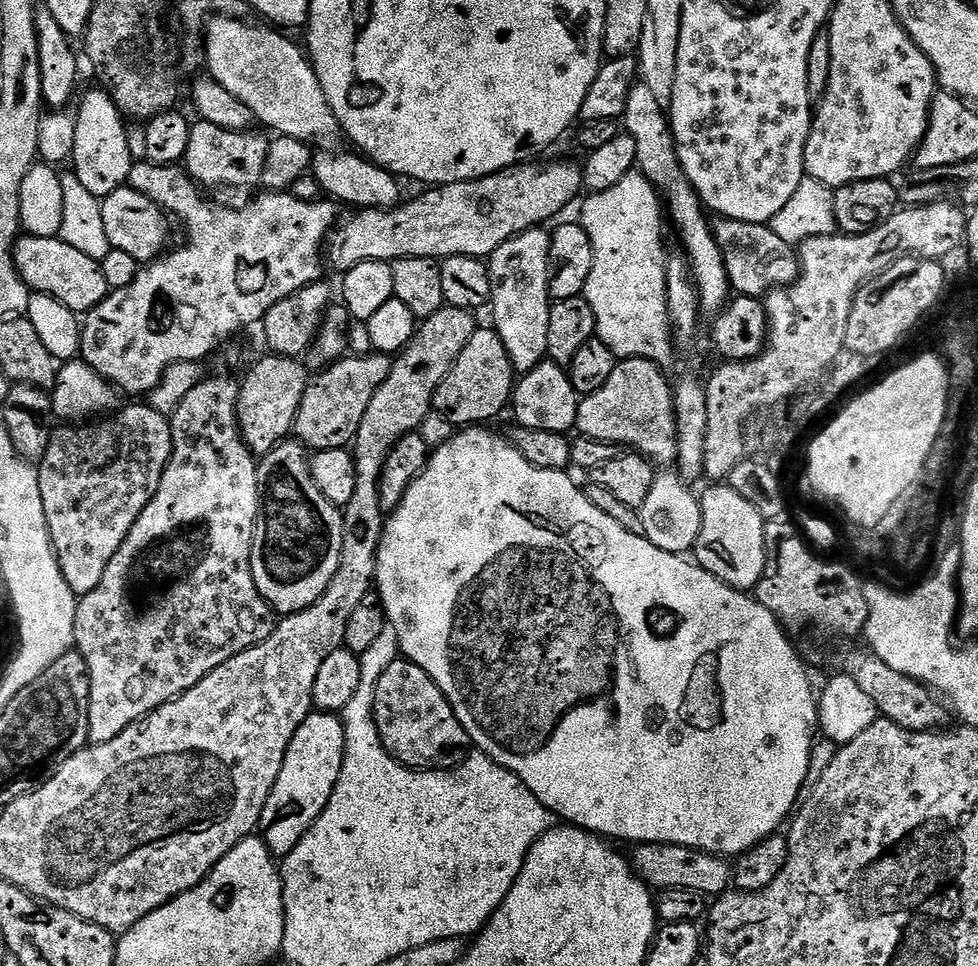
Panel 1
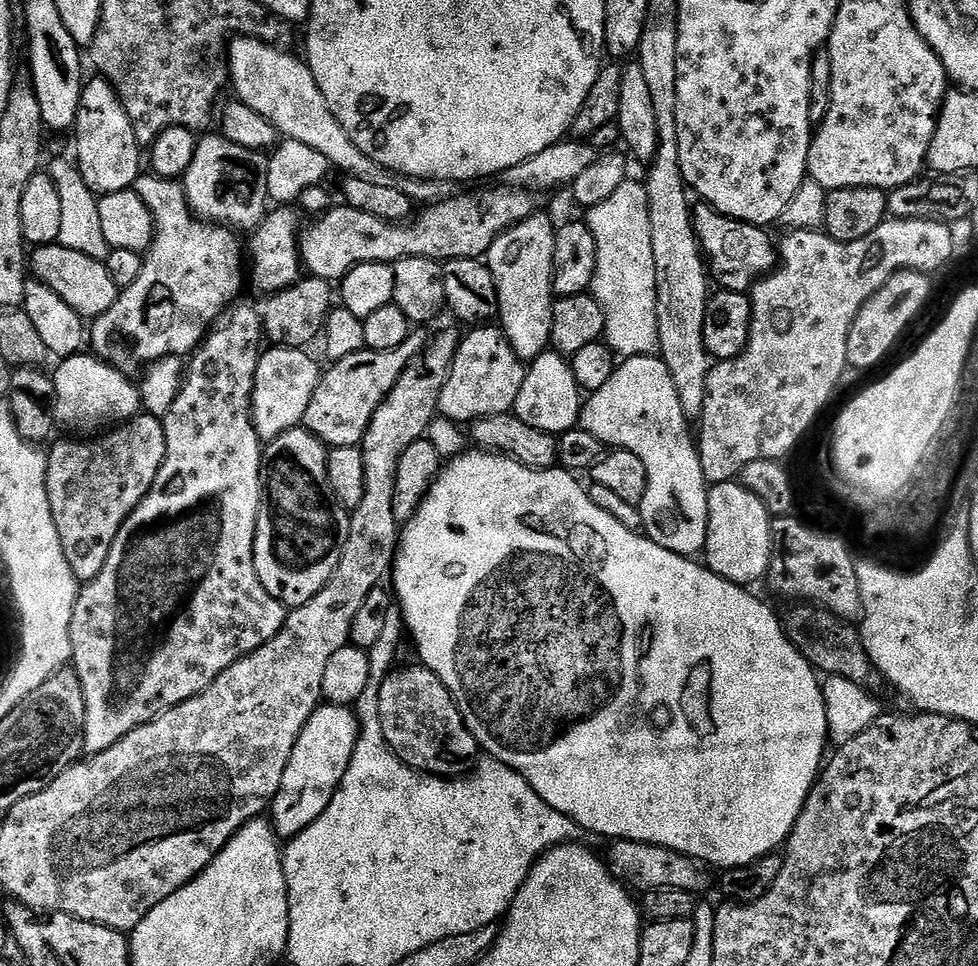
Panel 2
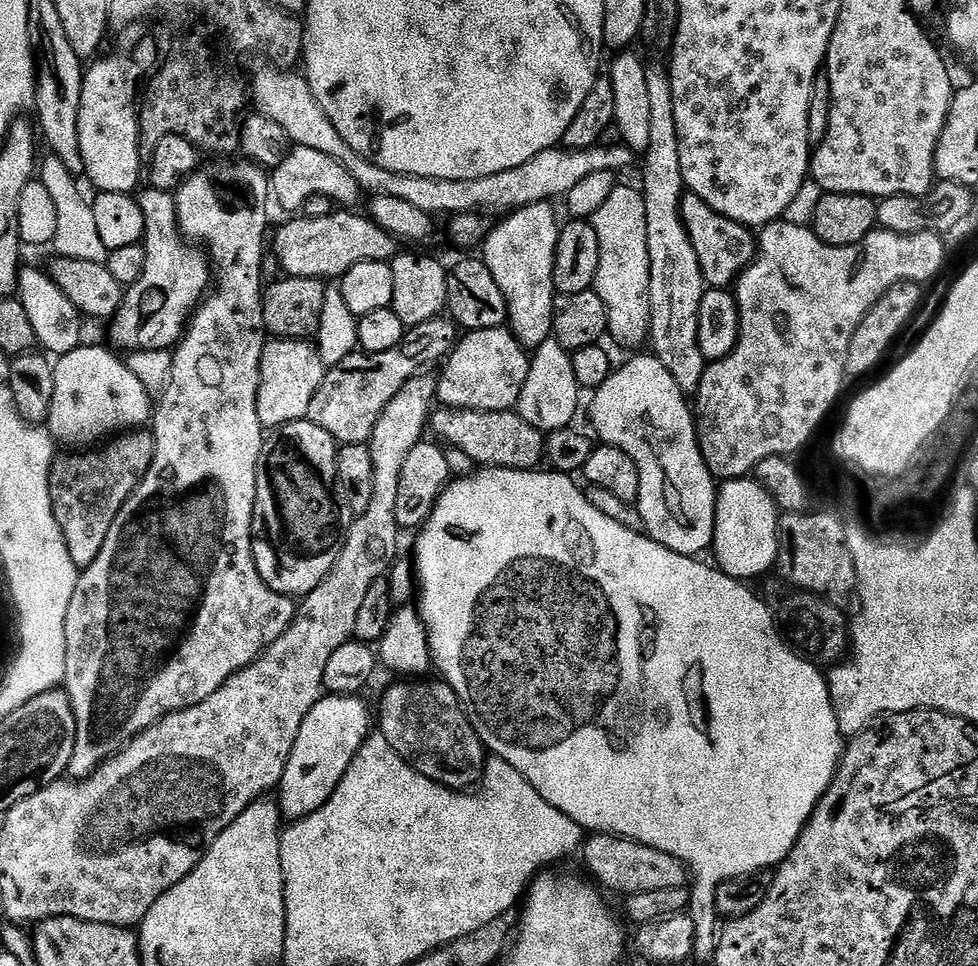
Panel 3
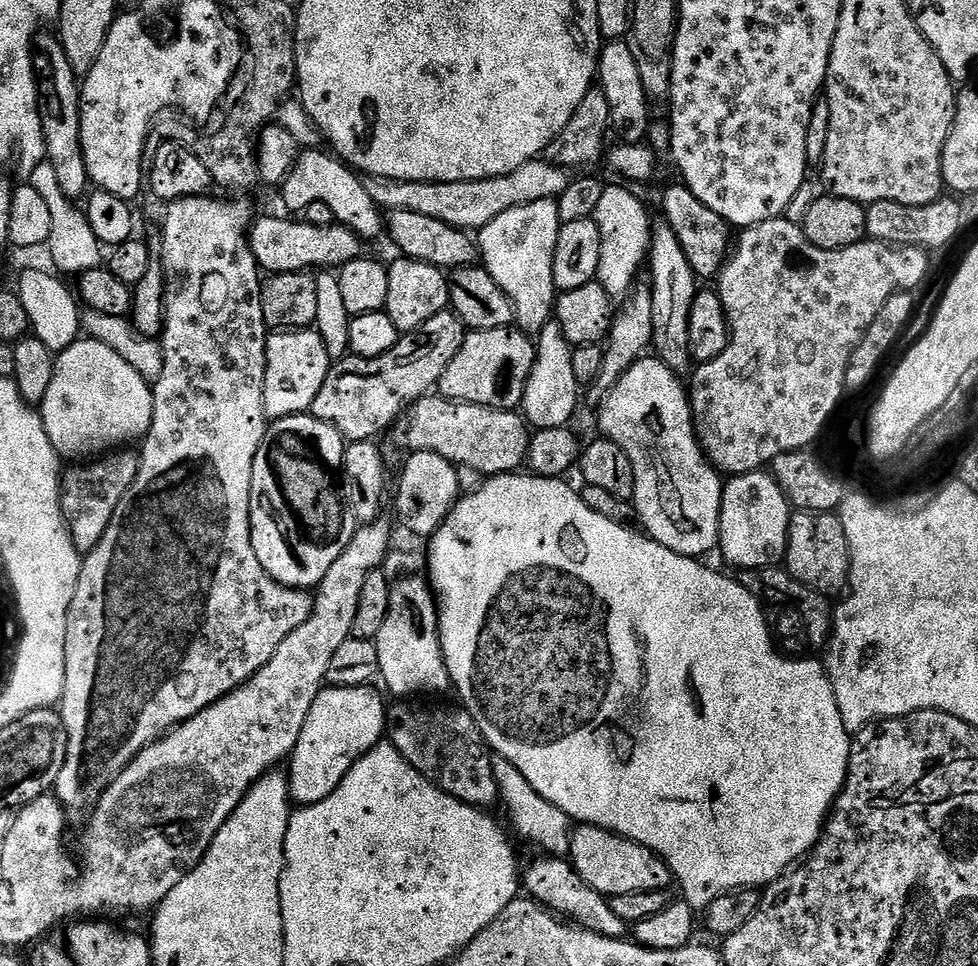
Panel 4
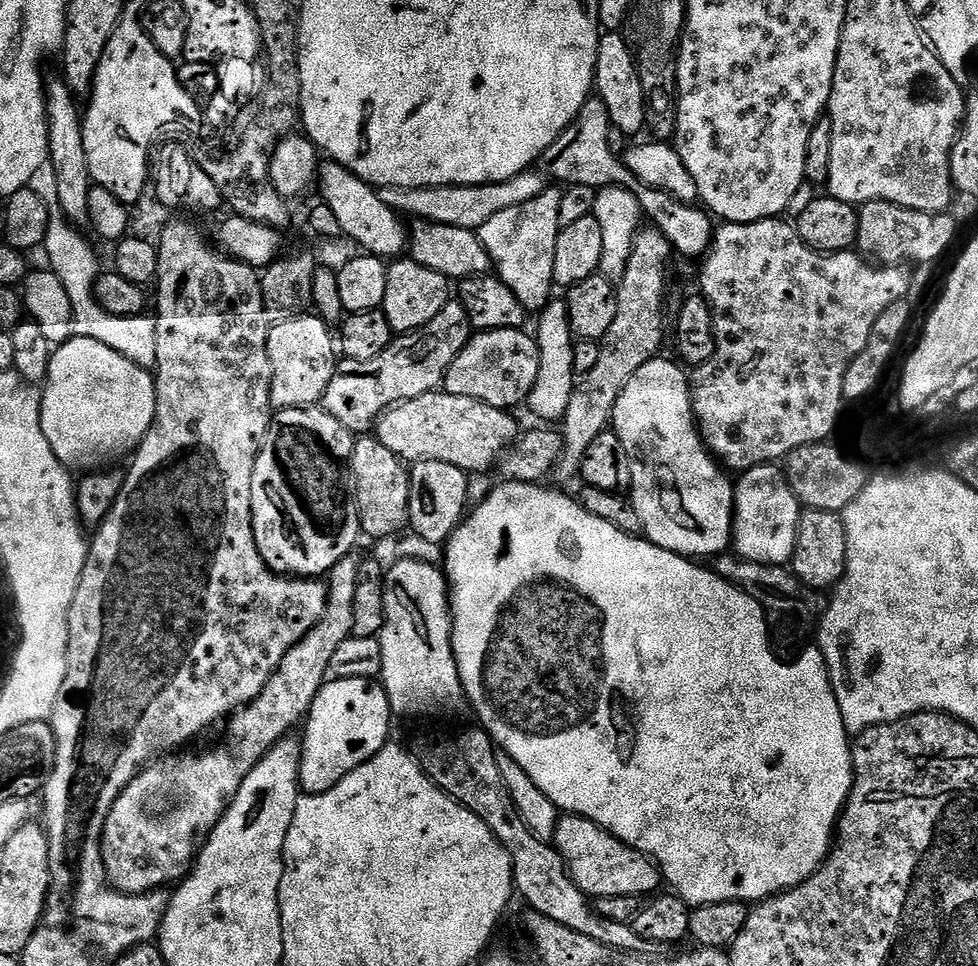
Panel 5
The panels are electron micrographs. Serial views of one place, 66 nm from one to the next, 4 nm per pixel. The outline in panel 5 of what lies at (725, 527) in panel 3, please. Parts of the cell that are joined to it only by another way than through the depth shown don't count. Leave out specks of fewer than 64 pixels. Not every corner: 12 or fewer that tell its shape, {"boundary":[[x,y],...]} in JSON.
{"boundary":[[783,467],[749,468],[734,484],[735,555],[784,566],[802,506]]}

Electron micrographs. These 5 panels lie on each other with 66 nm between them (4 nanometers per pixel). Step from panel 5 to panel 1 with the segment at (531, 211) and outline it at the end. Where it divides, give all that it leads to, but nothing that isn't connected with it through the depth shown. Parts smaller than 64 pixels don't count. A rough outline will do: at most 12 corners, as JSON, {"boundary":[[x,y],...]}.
{"boundary":[[551,235],[487,257],[492,320],[513,370],[545,363]]}

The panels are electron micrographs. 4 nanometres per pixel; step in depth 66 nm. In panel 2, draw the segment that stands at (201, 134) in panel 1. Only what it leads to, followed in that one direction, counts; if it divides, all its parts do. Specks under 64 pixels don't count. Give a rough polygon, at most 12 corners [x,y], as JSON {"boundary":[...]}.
{"boundary":[[197,139],[182,177],[193,216],[240,234],[270,211],[265,157]]}

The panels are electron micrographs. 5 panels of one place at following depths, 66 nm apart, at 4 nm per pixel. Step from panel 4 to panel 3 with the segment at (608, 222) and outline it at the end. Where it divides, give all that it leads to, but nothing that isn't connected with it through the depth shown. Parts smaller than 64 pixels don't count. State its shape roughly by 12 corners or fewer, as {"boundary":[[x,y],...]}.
{"boundary":[[639,187],[591,218],[608,336],[648,340],[650,249]]}

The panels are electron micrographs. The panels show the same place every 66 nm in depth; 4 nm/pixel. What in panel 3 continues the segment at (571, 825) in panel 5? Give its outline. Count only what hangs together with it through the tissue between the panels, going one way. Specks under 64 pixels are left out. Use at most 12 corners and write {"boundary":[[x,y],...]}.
{"boundary":[[589,835],[587,875],[624,898],[678,890],[687,868],[633,840]]}

